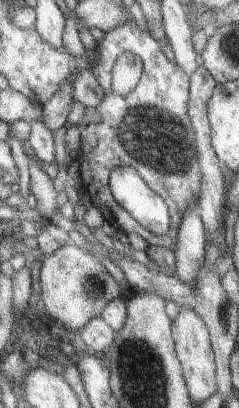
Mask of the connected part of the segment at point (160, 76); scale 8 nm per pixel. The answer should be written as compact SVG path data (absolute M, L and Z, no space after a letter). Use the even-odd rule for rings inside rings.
M134 17L130 18L126 24L118 26L116 30L105 31L105 38L99 43L98 57L101 63L94 67L93 74L97 77L99 84L105 89L105 97L97 108L88 107L87 115L81 128L81 146L82 154L78 158L80 173L83 179L82 184L92 194L95 206L104 212L105 218L118 230L137 232L150 245L166 246L175 253L178 248L179 233L177 226L182 224L184 212L192 208L192 204L200 206L200 200L203 199L204 186L204 168L200 164L200 150L196 148L196 130L191 118L191 88L192 74L188 74L180 64L170 59L164 54L163 45L156 37L152 36L151 31L146 32L140 28ZM124 52L132 52L136 56L141 56L145 62L145 71L138 88L128 92L126 96L114 94L113 70L116 68L116 62ZM120 166L132 166L140 172L140 176L146 178L146 182L152 186L154 192L158 192L162 198L165 198L172 208L174 218L172 222L175 226L170 230L170 234L160 236L146 228L141 222L138 222L131 212L128 212L115 197L111 187L112 173Z

